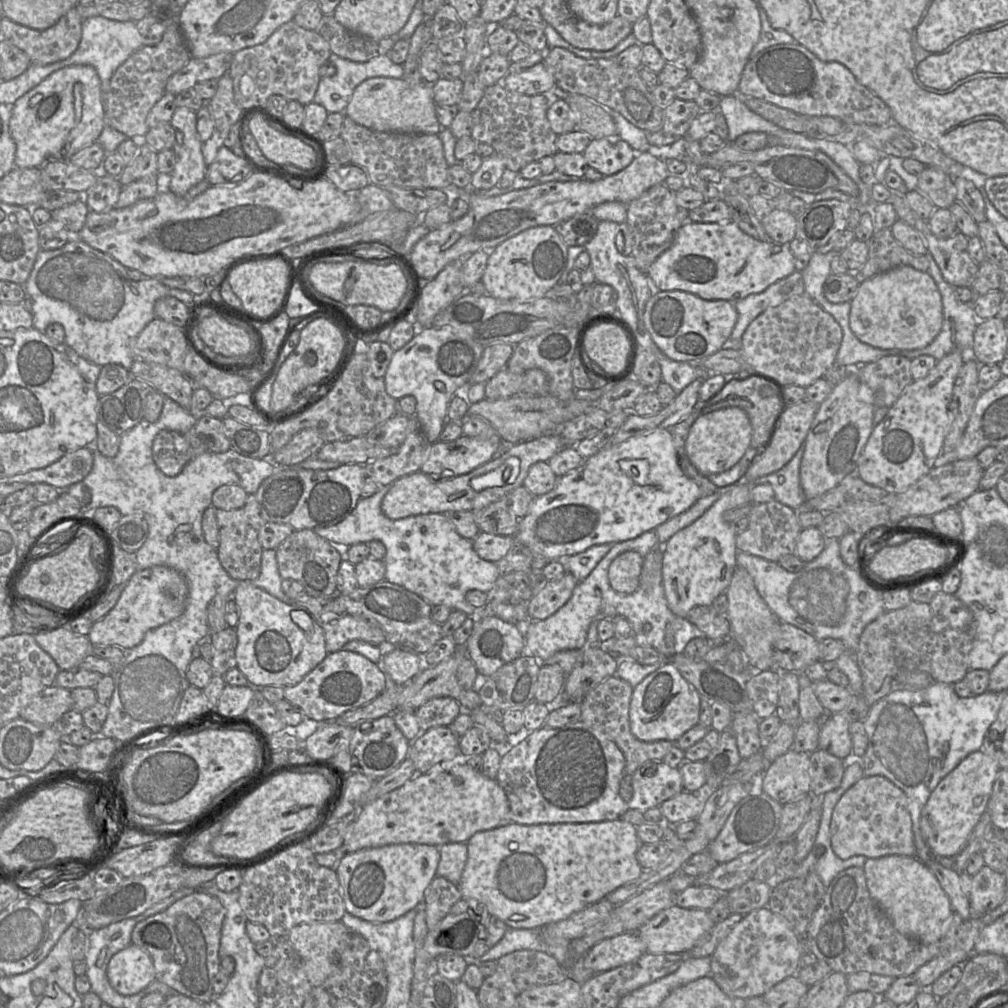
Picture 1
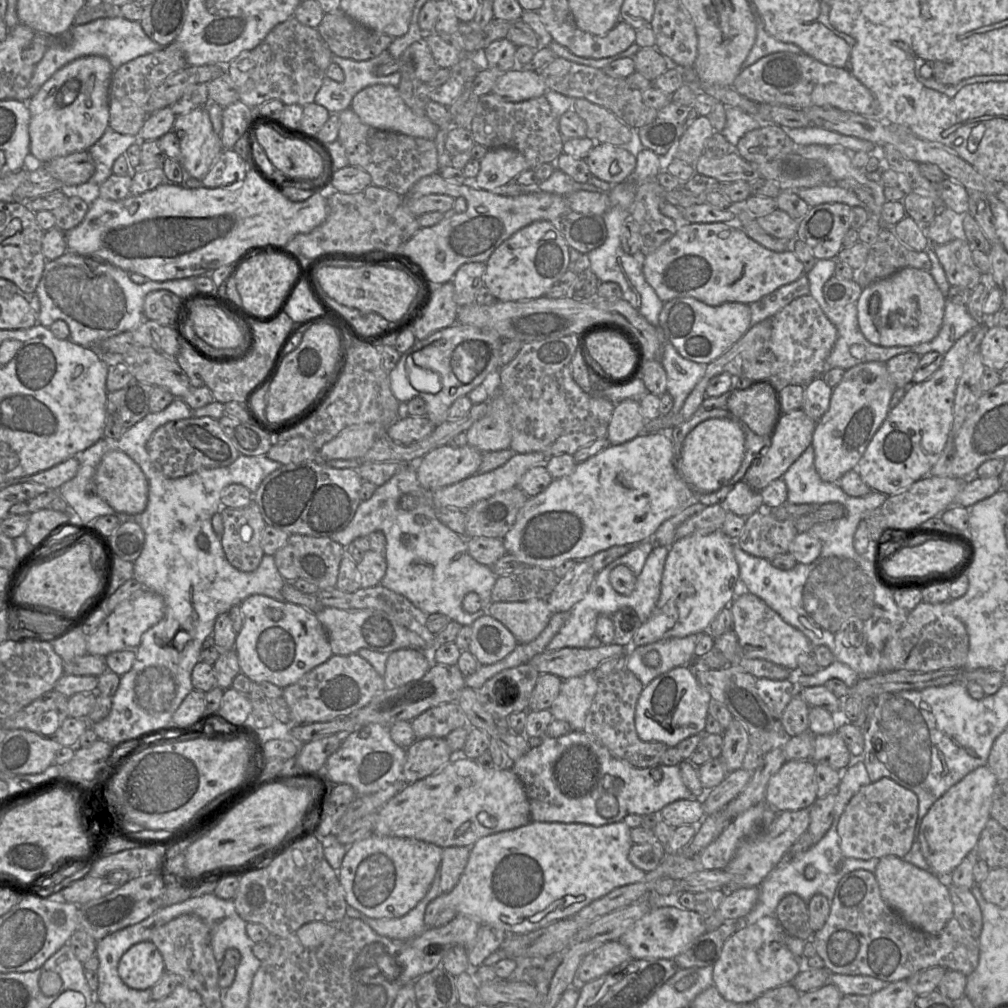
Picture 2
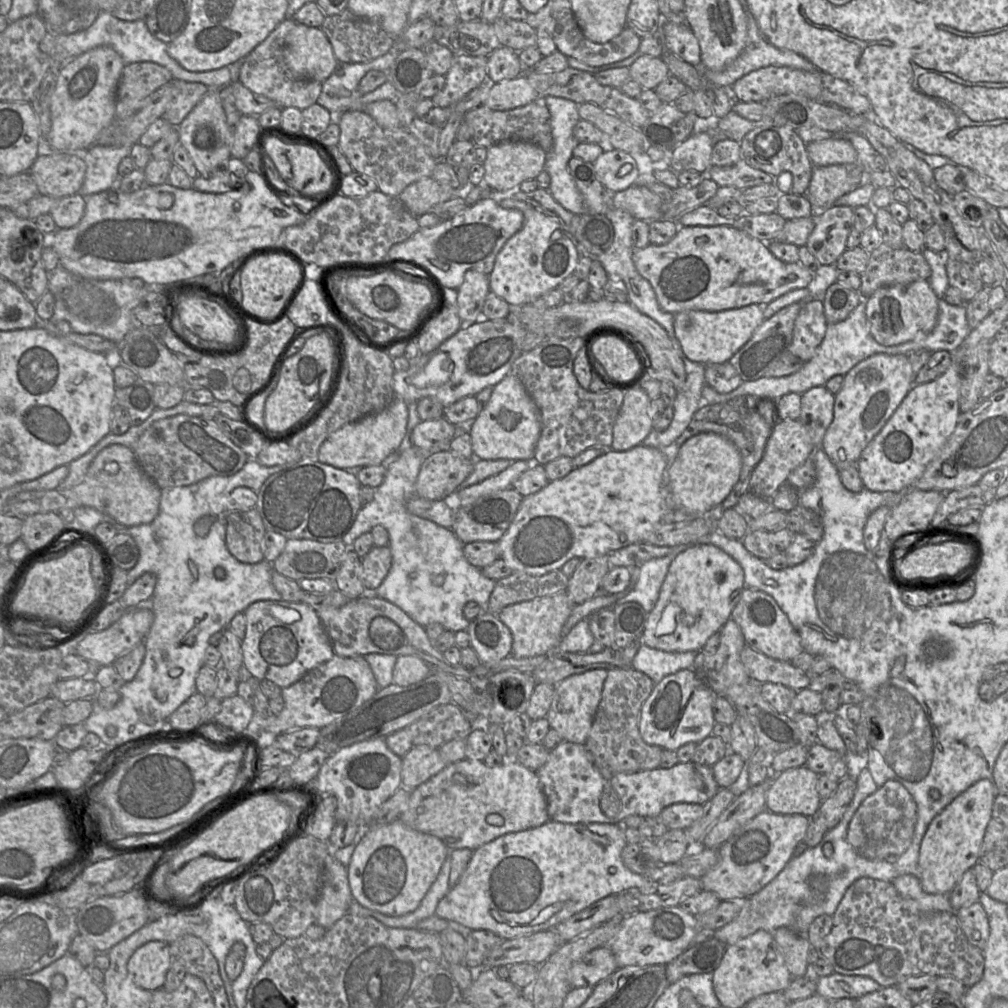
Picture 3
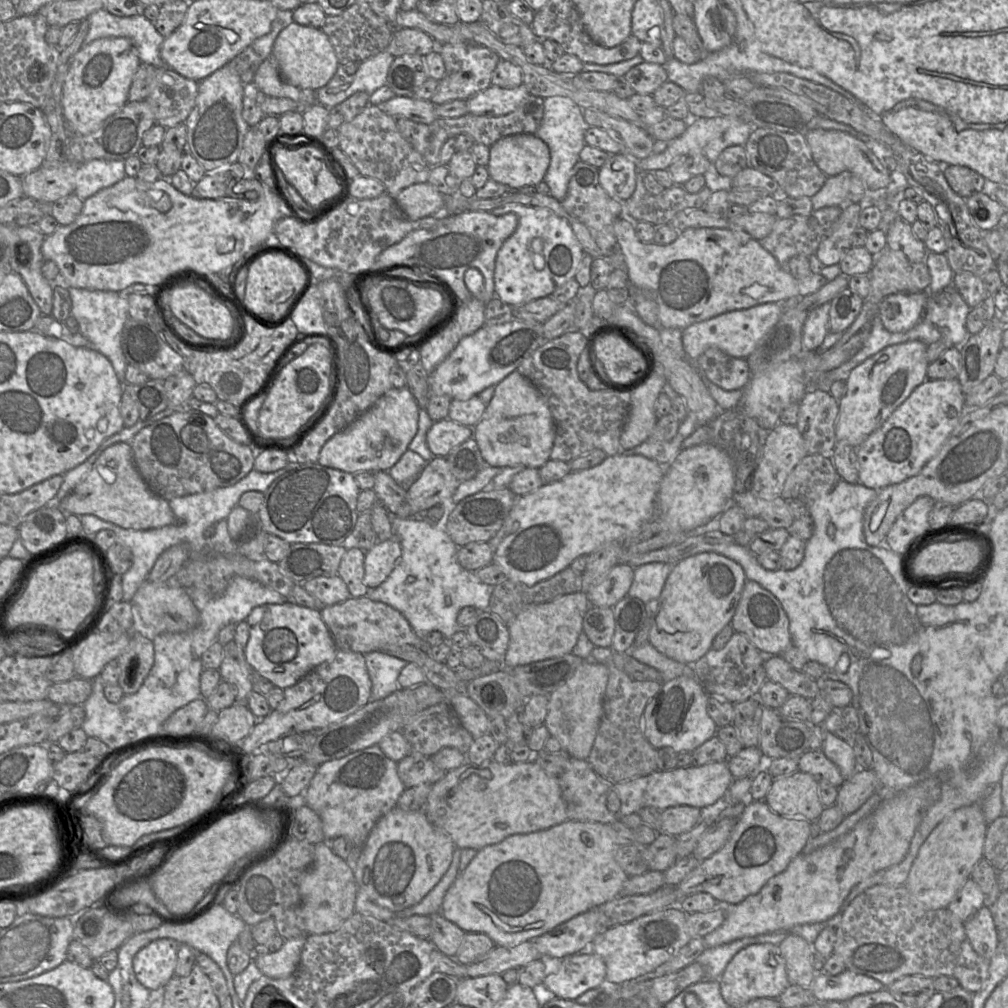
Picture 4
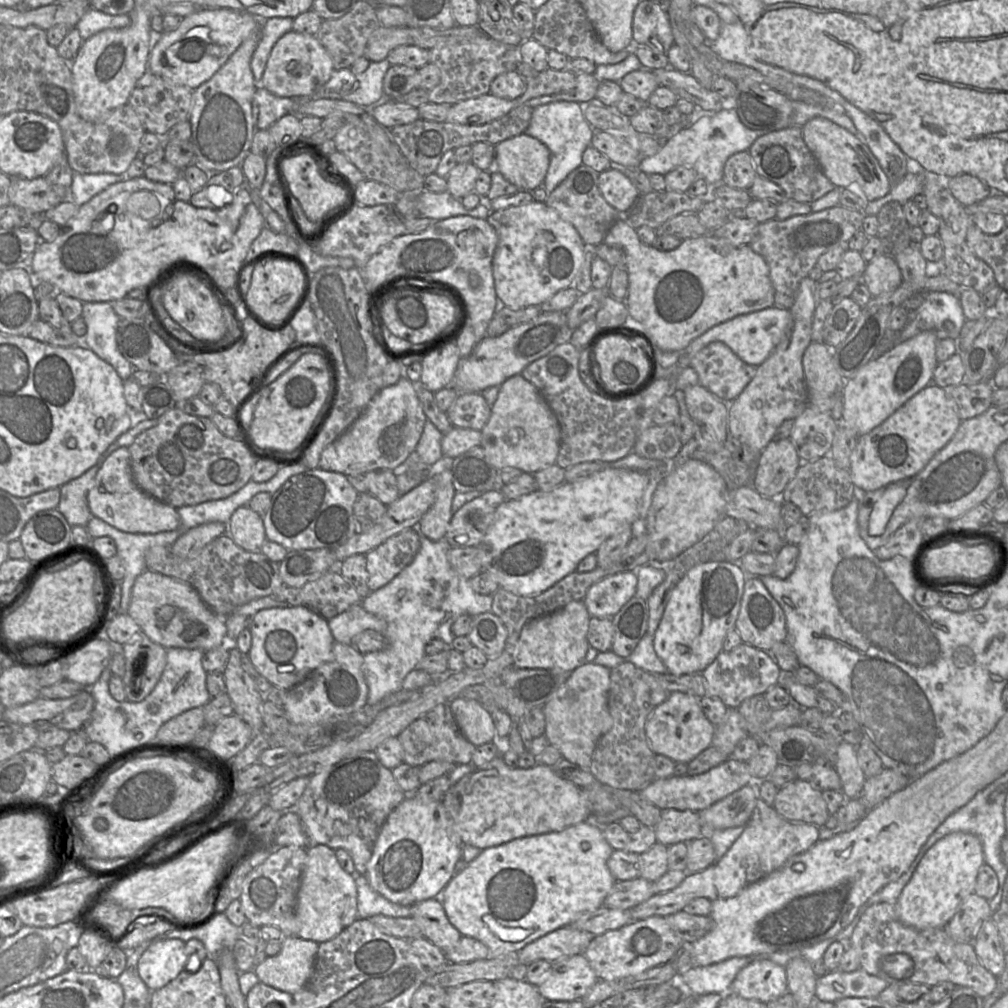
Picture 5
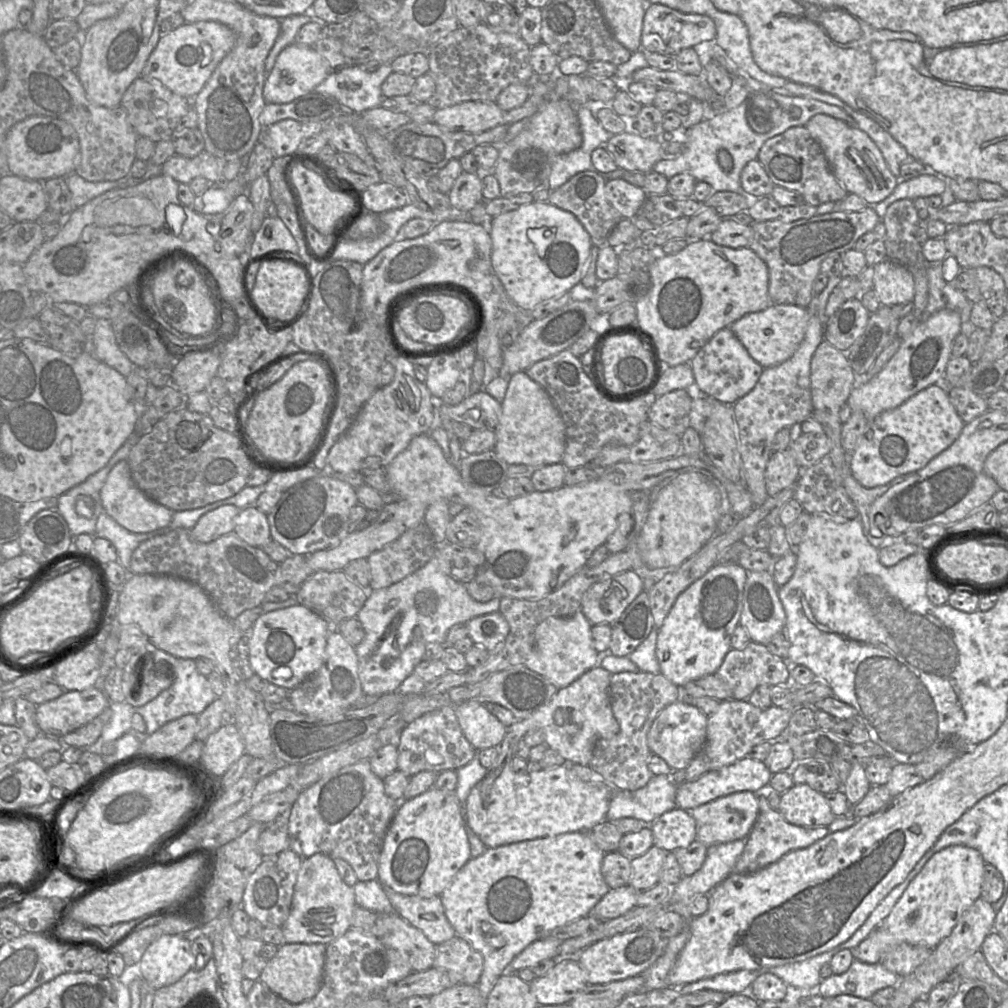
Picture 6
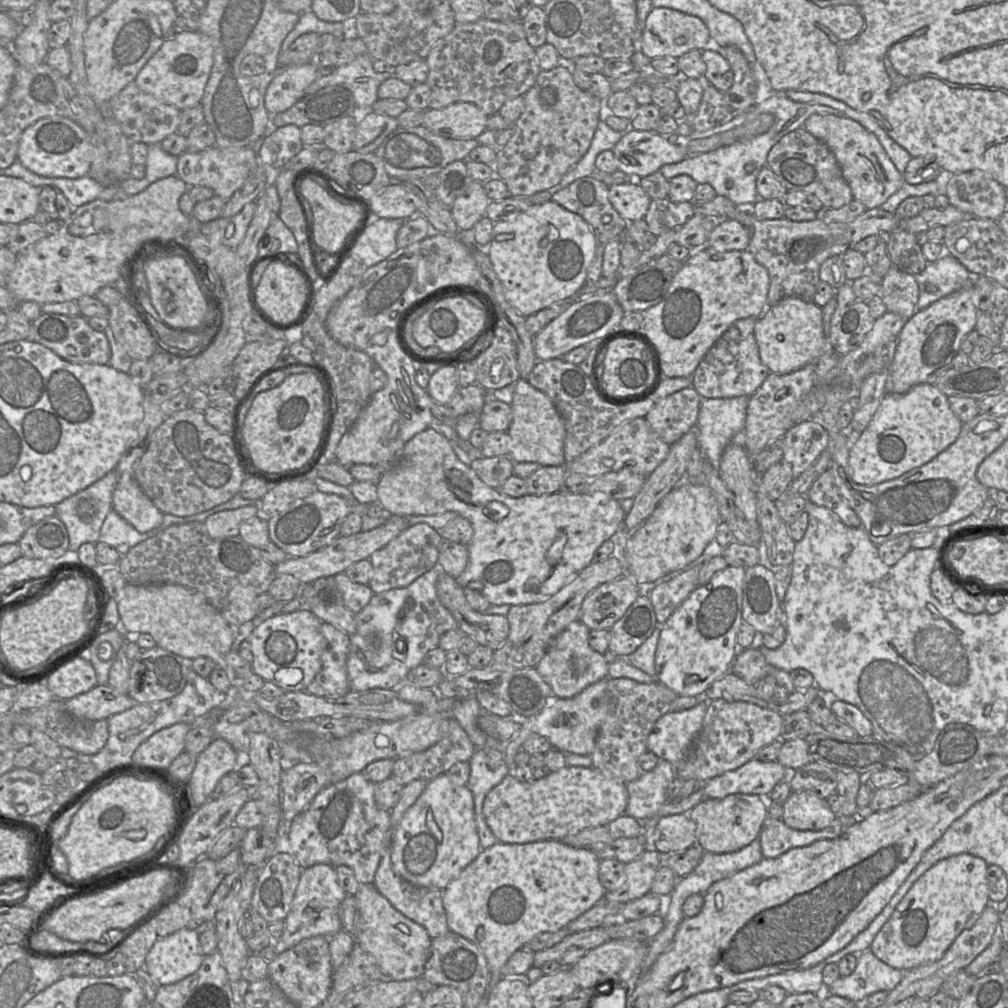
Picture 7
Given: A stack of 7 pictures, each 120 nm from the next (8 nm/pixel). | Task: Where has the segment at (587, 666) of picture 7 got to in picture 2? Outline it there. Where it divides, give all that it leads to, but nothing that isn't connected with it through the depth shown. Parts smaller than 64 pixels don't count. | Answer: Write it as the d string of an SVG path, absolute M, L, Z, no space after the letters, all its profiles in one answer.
M546 599L492 602L487 613L502 622L519 644L535 640L547 627L553 615Z

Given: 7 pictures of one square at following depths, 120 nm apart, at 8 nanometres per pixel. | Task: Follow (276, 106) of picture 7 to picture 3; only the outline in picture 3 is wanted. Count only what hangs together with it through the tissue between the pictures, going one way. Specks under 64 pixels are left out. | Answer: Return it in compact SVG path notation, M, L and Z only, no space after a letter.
M297 22L285 40L285 62L296 77L319 82L324 82L340 64L321 27Z

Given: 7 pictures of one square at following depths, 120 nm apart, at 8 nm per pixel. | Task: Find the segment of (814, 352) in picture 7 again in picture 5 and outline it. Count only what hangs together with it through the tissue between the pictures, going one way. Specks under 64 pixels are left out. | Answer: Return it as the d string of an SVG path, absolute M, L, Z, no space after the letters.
M776 306L738 315L713 326L702 335L693 339L682 352L676 367L690 366L690 359L703 347L714 341L725 343L742 361L757 367L769 357L780 343L790 320L790 309Z

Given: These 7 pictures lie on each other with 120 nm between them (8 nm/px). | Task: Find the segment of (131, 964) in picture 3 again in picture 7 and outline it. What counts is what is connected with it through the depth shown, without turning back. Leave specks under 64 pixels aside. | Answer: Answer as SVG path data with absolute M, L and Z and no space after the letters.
M181 929L154 943L144 967L154 982L168 985L195 973L203 959L199 934L192 929Z

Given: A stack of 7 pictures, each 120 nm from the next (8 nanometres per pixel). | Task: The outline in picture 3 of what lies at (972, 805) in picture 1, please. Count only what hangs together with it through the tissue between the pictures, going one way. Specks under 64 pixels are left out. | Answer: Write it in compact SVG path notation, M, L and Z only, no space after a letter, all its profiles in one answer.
M981 779L958 795L931 821L921 843L918 863L918 877L925 892L949 894L963 874L979 861L996 796L993 780Z

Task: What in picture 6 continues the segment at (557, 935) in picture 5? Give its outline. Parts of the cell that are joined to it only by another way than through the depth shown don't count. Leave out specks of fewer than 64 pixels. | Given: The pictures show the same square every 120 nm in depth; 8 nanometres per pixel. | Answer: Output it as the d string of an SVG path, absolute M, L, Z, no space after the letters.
M544 937L528 945L521 953L514 957L509 966L508 972L517 972L522 968L533 968L539 962L546 959L559 957L561 942L555 937Z

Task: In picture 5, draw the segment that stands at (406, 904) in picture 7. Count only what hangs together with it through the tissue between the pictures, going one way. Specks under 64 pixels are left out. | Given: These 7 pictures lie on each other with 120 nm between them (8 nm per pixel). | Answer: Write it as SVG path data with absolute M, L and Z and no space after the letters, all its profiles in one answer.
M440 898L412 905L411 917L420 927L423 937L442 951L452 949L462 937L447 918Z

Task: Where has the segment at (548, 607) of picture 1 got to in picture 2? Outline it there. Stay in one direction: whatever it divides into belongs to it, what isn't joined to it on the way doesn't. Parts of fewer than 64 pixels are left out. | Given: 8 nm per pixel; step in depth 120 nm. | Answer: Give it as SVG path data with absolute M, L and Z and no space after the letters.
M580 560L559 581L553 592L547 597L549 609L553 614L569 612L581 601L595 579L596 572L589 560Z

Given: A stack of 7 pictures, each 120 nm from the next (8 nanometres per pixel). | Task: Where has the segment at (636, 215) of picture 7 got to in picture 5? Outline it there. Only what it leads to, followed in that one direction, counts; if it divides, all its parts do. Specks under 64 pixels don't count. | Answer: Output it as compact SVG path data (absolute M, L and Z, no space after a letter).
M614 166L600 173L599 189L605 200L622 215L633 208L640 196L632 181Z

